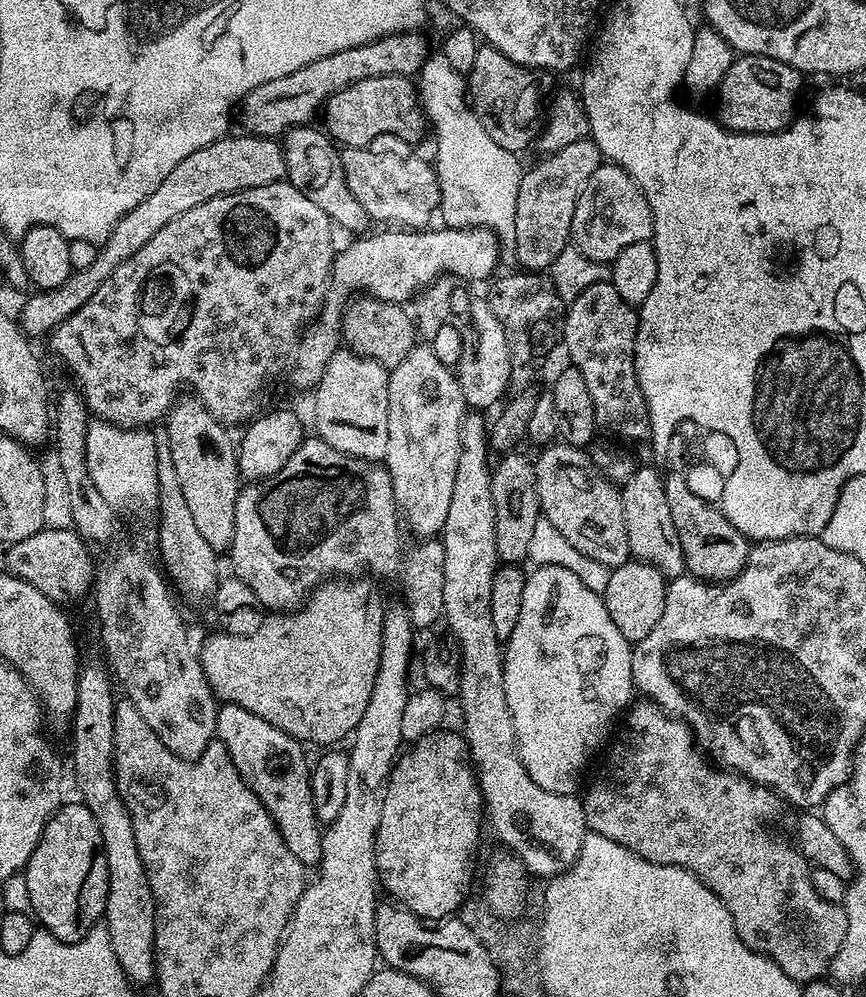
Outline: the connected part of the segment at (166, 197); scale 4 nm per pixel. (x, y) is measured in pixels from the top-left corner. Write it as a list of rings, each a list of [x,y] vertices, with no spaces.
[[[243,135],[232,138],[222,136],[210,146],[202,146],[202,150],[194,150],[194,154],[182,158],[182,162],[166,174],[162,186],[158,186],[154,194],[142,198],[134,210],[117,222],[114,230],[99,245],[92,265],[86,266],[86,270],[73,272],[66,282],[62,282],[62,286],[33,291],[18,315],[18,323],[25,336],[47,337],[59,324],[68,321],[70,314],[77,312],[82,305],[90,302],[90,298],[94,298],[94,294],[98,294],[102,282],[106,282],[106,278],[110,278],[122,262],[134,258],[134,254],[138,254],[138,250],[142,250],[142,246],[146,246],[146,242],[150,242],[150,238],[154,238],[166,222],[174,222],[178,214],[186,214],[186,210],[194,210],[194,206],[202,206],[202,202],[210,202],[210,198],[226,193],[279,183],[287,175],[283,145],[273,137]]]

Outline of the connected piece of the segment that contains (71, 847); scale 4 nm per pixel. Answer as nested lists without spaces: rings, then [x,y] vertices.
[[[64,802],[56,809],[42,830],[34,854],[30,854],[22,869],[30,894],[31,915],[43,931],[64,944],[86,938],[88,931],[101,923],[108,893],[106,854],[98,822],[94,822],[94,814],[84,803],[75,803]]]

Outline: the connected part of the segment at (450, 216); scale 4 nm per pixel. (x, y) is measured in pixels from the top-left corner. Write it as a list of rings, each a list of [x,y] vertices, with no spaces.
[[[442,54],[429,55],[418,73],[418,91],[427,123],[436,127],[436,160],[434,167],[440,183],[440,206],[438,216],[449,228],[488,228],[505,249],[515,249],[514,210],[518,206],[518,186],[522,167],[517,153],[506,150],[486,134],[486,126],[478,122],[472,113],[466,80],[461,72],[454,70]]]

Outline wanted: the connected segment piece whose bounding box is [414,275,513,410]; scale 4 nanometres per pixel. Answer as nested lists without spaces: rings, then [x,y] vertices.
[[[439,276],[415,297],[414,323],[421,337],[436,336],[444,327],[456,331],[460,339],[460,357],[454,363],[454,371],[465,405],[472,410],[495,409],[512,384],[513,358],[504,325],[490,310],[487,299],[480,297],[479,300],[468,288],[471,287],[457,276]]]

